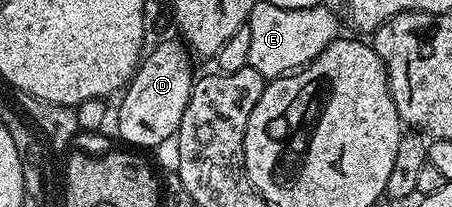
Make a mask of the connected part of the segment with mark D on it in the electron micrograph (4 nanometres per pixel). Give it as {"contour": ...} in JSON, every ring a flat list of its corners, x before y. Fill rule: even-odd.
{"contour":[[182,41,163,42,155,51,148,53,146,57,139,63,139,69,135,75,131,77,131,81,127,83,122,91,118,111,119,129,118,141,126,144,131,148,139,148,135,146,159,146,162,142,167,142,176,137,179,133,179,125,181,124,181,116,185,116,185,108,189,104,189,96,193,85,193,77,191,78,191,62,189,50]]}

